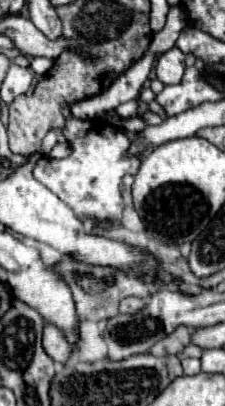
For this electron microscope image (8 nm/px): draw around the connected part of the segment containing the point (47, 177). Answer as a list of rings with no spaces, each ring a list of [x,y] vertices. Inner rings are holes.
[[[70,104],[62,106],[62,114],[66,118],[66,140],[70,144],[70,154],[66,158],[40,158],[32,170],[34,178],[50,188],[62,202],[66,202],[80,220],[92,220],[104,230],[112,226],[112,222],[122,220],[124,202],[120,194],[120,184],[126,174],[136,174],[140,166],[140,156],[130,156],[132,138],[116,130],[102,120],[78,120],[70,114]]]

